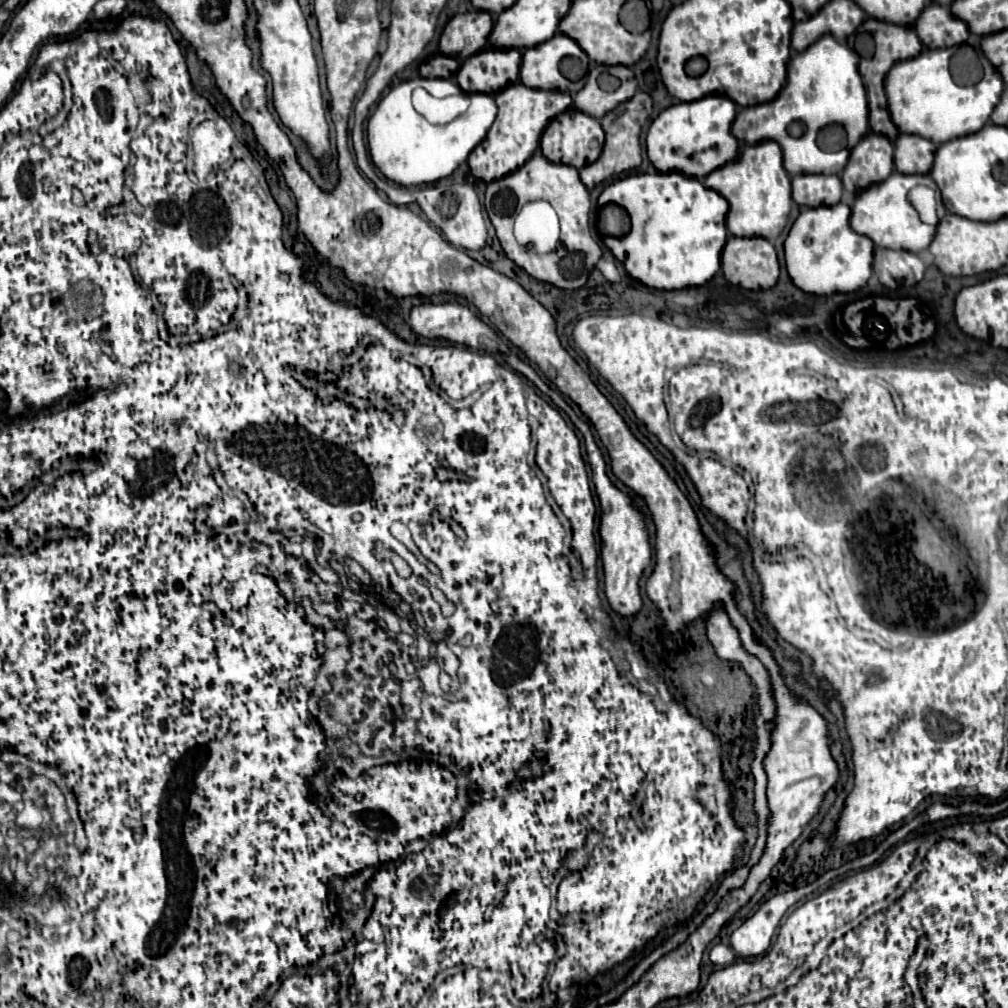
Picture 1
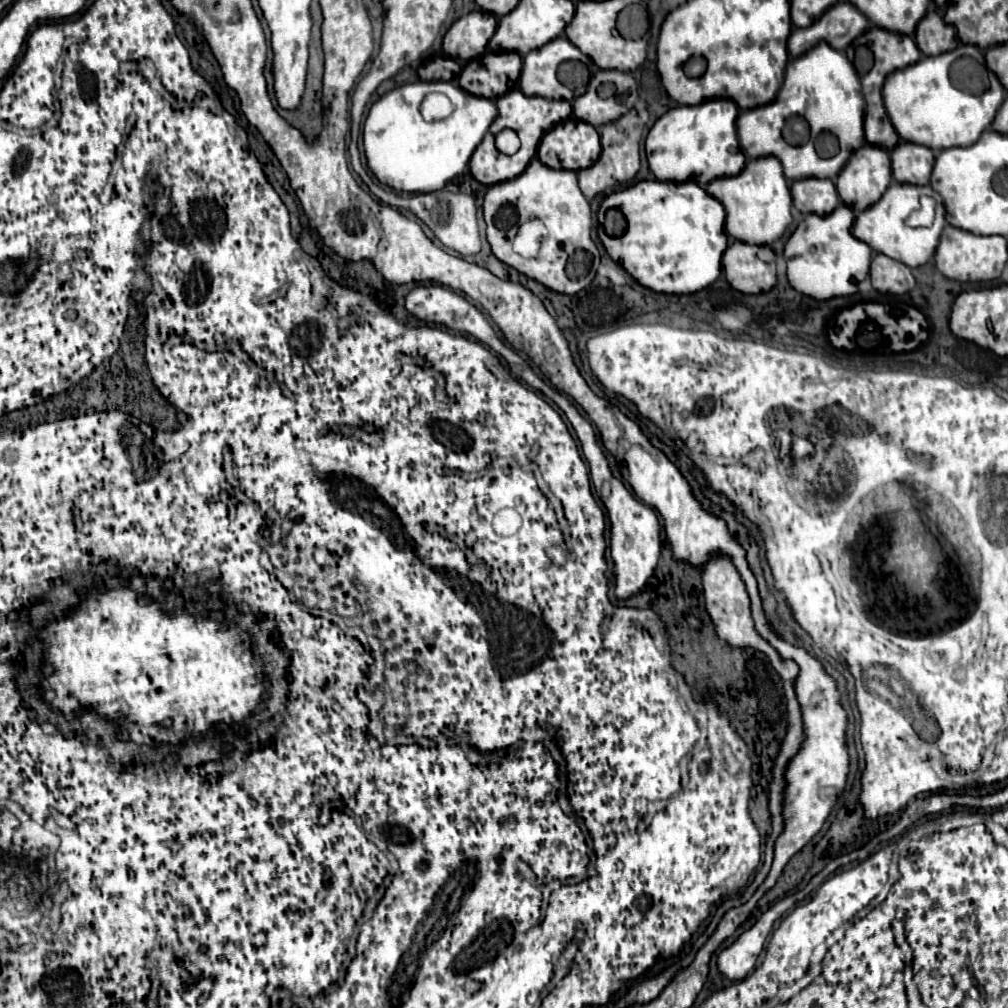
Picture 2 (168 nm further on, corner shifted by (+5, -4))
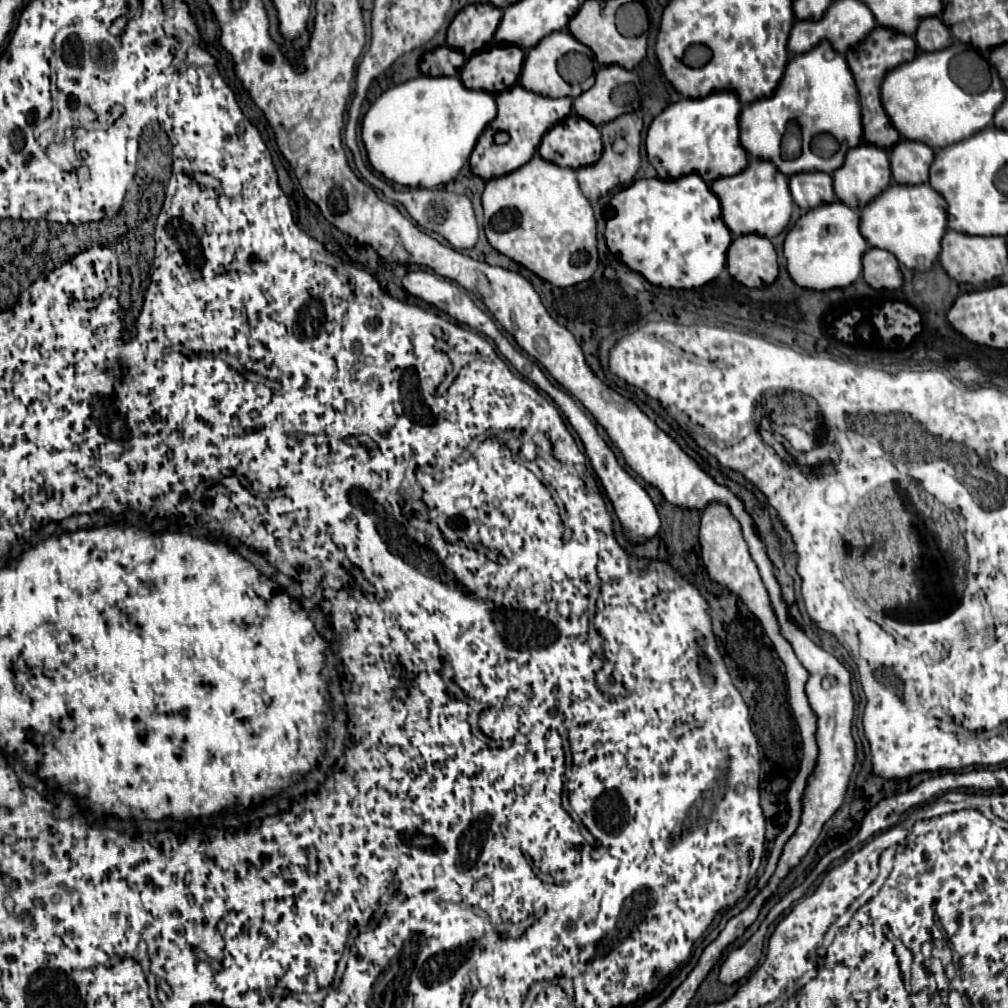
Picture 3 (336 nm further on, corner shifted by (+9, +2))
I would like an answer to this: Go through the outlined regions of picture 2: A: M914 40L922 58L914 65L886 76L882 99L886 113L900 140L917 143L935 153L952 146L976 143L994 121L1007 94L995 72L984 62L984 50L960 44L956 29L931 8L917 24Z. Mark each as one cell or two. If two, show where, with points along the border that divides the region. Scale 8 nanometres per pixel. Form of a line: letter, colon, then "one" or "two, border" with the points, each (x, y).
A: two, border (959, 44), (949, 51), (936, 55), (923, 55)

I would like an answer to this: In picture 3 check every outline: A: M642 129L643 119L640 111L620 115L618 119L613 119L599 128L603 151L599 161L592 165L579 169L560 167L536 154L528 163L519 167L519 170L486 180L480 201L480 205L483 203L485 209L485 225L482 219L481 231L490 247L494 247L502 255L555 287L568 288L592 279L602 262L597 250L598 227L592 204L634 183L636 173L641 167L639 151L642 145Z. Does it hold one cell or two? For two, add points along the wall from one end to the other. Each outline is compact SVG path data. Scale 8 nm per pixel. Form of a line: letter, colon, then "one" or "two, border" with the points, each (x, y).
A: two, border (576, 169), (575, 176), (580, 191), (592, 203)

